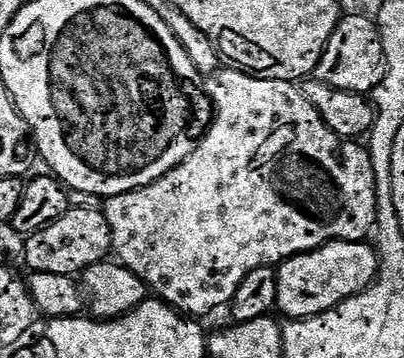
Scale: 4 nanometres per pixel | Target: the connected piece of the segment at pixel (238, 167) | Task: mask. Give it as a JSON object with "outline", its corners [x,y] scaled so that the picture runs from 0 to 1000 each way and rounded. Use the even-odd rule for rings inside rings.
{"outline":[[[594,190],[550,193],[525,221],[522,282],[527,291],[527,338],[520,341],[505,385],[488,411],[431,475],[406,486],[394,503],[349,520],[324,536],[304,536],[295,547],[267,556],[257,567],[260,612],[275,637],[280,698],[300,740],[354,782],[371,813],[379,810],[396,841],[431,866],[446,866],[460,883],[517,877],[545,855],[564,858],[577,841],[592,793],[601,793],[601,771],[611,760],[631,760],[631,749],[671,743],[693,746],[713,721],[735,709],[762,709],[767,698],[787,698],[814,676],[901,676],[916,662],[933,617],[928,603],[928,480],[918,480],[918,436],[911,416],[891,394],[844,385],[790,324],[785,304],[767,291],[743,237],[678,218],[641,218]]]}

